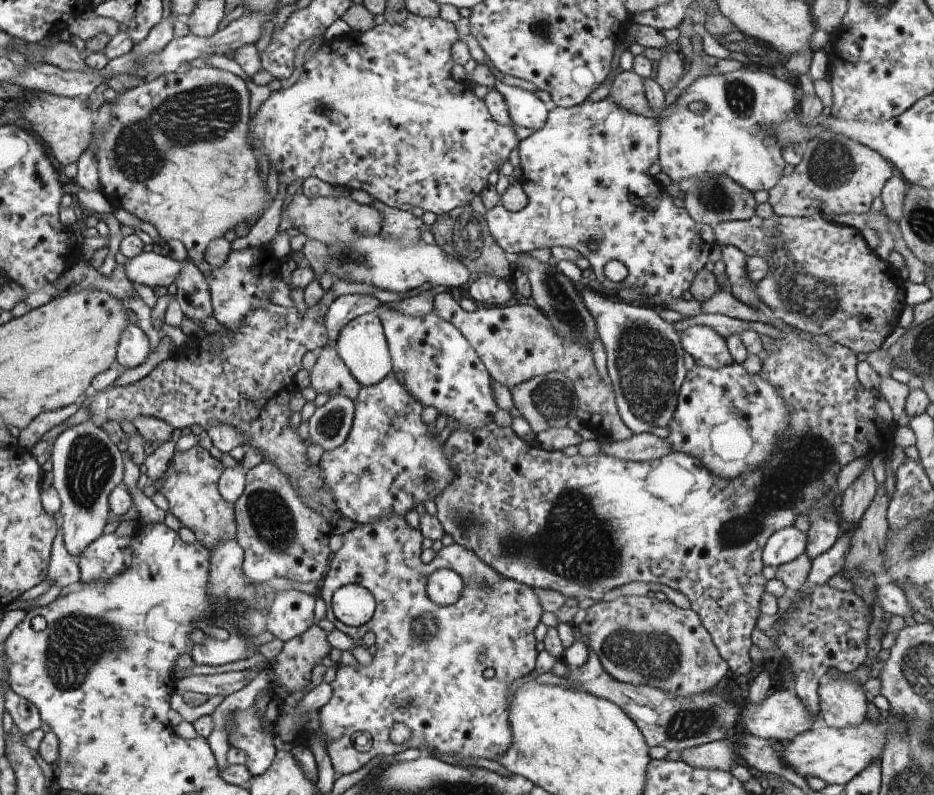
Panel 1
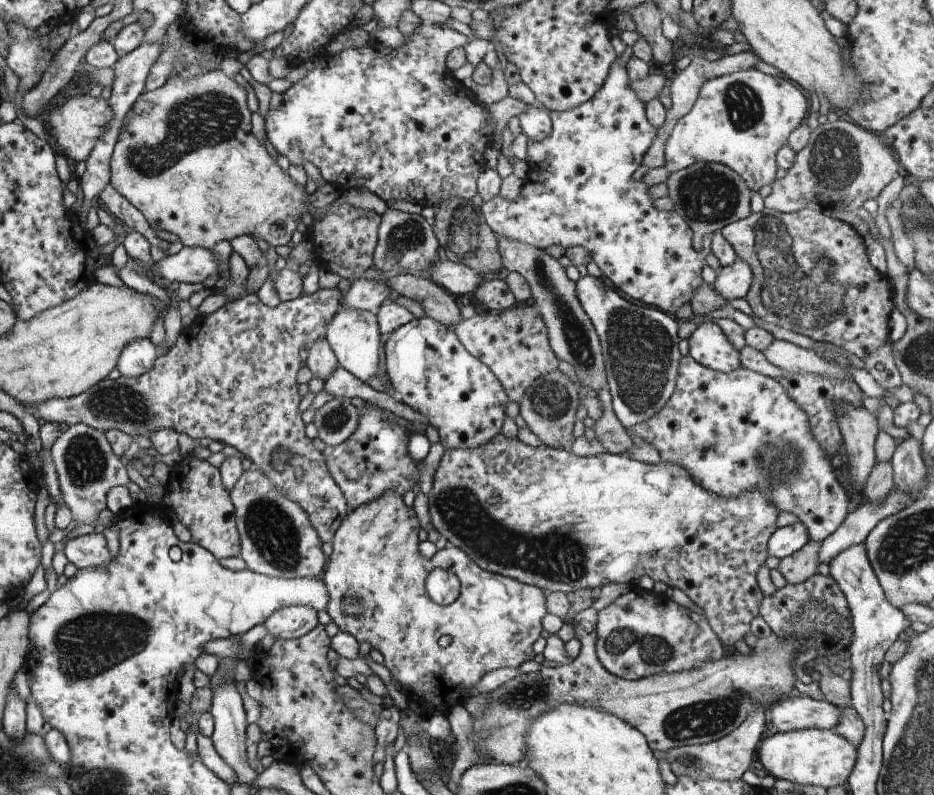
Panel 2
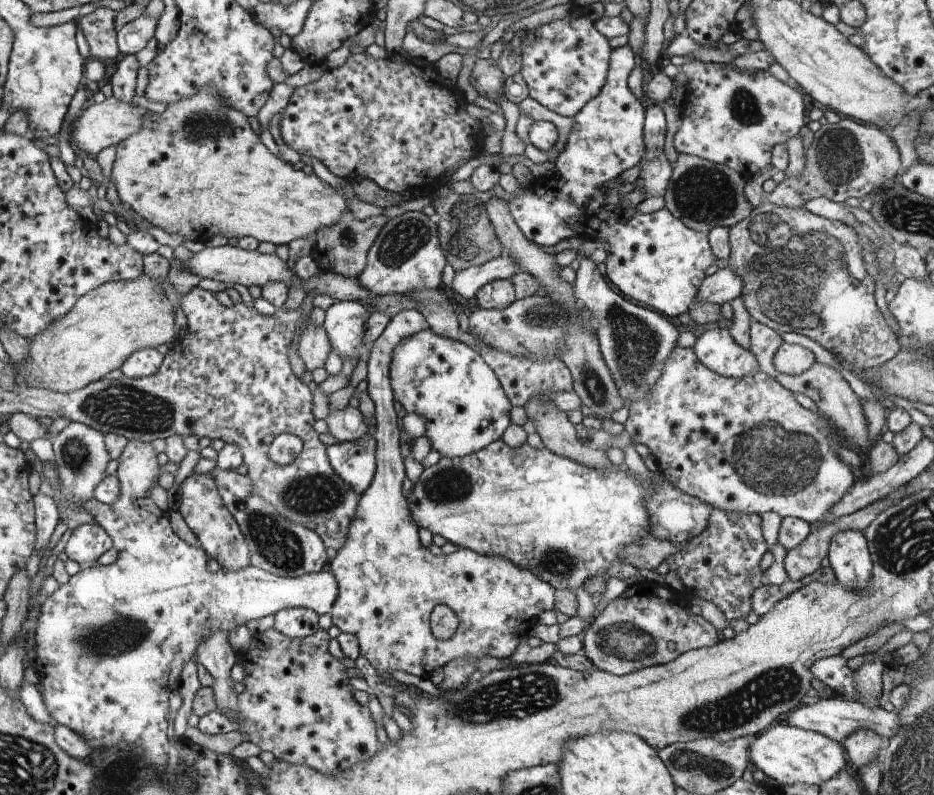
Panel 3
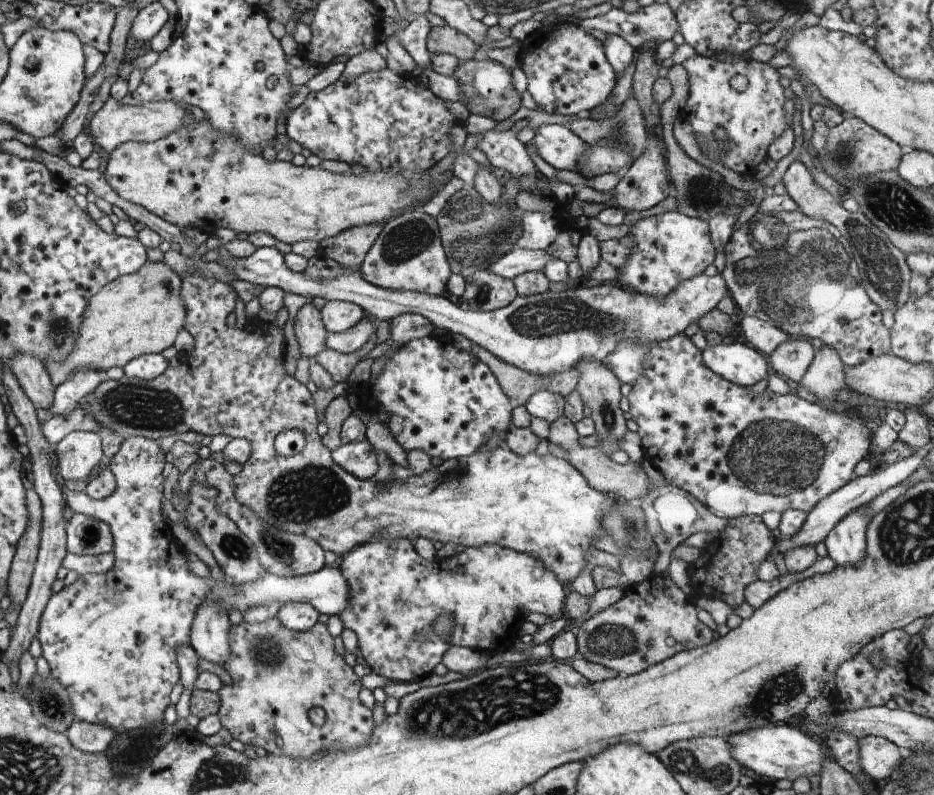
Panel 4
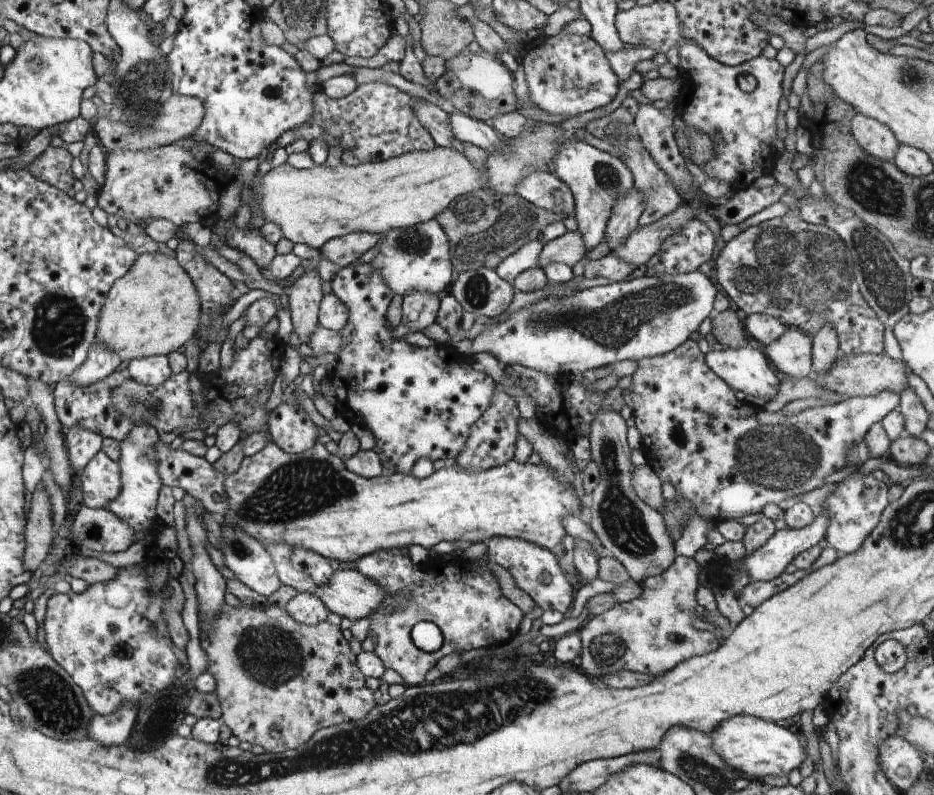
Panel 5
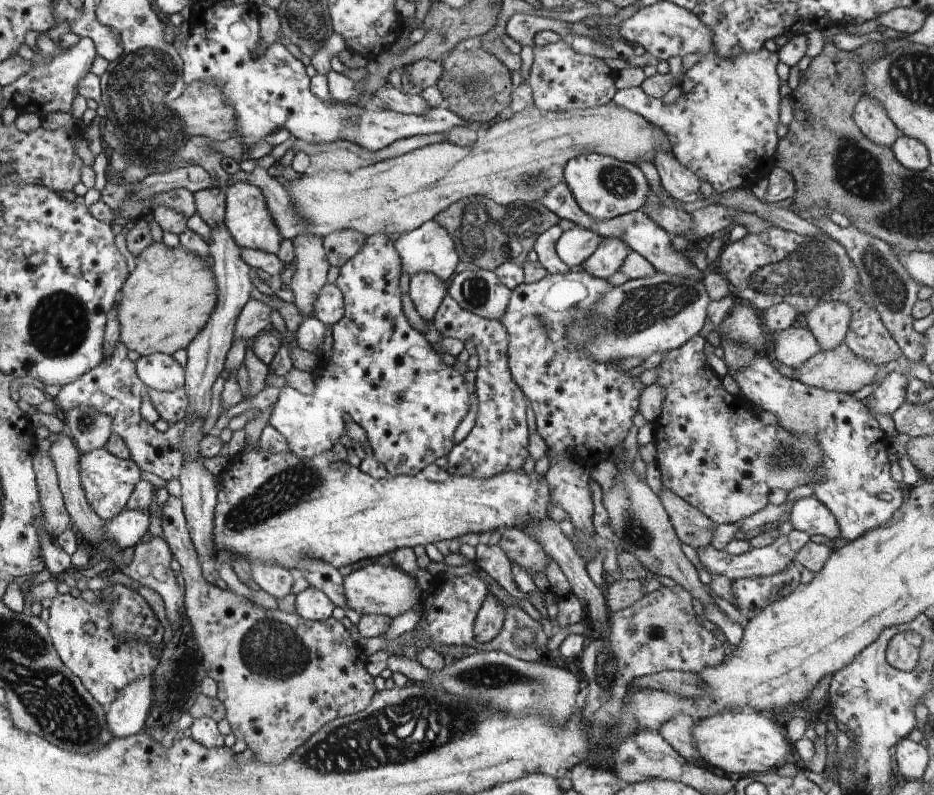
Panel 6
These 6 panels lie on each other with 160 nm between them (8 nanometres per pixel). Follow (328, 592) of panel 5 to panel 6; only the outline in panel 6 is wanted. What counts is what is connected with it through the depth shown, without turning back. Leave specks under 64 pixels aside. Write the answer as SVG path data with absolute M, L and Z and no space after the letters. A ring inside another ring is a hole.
M380 563L353 570L345 576L344 585L347 598L346 608L355 610L360 615L388 615L391 618L400 616L400 614L414 608L422 609L423 598L421 594L426 587L418 585L417 579L410 577L406 571L401 571L394 565Z

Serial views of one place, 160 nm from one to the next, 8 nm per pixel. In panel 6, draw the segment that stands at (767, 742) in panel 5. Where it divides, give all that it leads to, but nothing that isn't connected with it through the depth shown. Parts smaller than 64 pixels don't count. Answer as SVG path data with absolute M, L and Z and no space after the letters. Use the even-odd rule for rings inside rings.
M746 709L733 714L724 711L695 721L692 729L693 745L696 747L704 766L718 773L760 774L776 770L784 760L795 759L794 746L790 744L784 729L764 717L761 712Z

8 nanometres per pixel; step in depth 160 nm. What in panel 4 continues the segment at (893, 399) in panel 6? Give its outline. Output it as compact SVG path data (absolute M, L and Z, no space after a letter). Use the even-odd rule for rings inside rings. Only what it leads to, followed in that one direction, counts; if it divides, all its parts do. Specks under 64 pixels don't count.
M684 333L677 334L670 340L654 343L645 354L641 375L634 381L627 397L630 404L628 410L632 414L632 419L638 424L637 432L643 444L644 459L652 462L653 466L660 470L671 485L689 492L696 500L699 500L700 505L706 506L716 516L734 519L744 515L762 516L768 511L776 511L782 514L789 508L803 510L808 514L817 502L850 482L850 476L852 476L856 464L869 454L871 426L860 414L854 412L856 408L852 410L852 406L848 406L847 411L836 412L802 399L801 396L785 394L770 398L765 392L766 390L760 394L752 394L749 387L734 384L712 372L703 361L703 352Z

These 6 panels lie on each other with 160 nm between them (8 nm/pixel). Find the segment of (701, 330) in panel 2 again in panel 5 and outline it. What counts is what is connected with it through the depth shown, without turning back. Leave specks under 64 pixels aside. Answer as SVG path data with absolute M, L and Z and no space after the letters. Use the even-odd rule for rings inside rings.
M751 345L709 351L705 354L705 361L735 391L742 390L748 396L769 400L778 394L781 382L770 368L767 356Z

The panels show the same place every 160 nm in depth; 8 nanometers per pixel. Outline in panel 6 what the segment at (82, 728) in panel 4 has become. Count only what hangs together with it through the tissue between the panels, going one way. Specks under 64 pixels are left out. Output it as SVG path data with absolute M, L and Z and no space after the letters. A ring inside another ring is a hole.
M150 677L131 680L106 708L107 726L114 737L127 737L142 730L151 713L153 688Z

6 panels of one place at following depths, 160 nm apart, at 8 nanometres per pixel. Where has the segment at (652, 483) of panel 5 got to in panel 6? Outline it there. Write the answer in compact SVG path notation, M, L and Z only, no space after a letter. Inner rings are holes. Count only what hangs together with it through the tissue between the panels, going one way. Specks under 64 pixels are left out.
M663 488L658 496L682 543L689 544L696 550L710 545L718 526L714 521L671 490Z

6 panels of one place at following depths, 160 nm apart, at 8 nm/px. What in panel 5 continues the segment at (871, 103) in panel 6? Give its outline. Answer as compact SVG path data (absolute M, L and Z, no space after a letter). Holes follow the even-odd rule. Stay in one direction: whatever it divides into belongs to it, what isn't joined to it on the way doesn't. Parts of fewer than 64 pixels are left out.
M856 112L852 116L851 131L866 153L894 162L895 152L900 142L883 122Z

